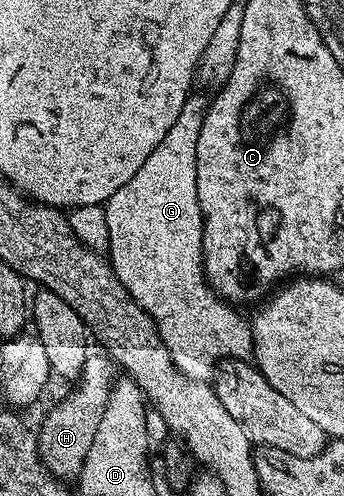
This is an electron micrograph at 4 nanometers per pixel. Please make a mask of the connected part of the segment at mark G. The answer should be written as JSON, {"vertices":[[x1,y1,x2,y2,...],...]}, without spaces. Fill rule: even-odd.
{"vertices":[[199,90,189,94,178,114,178,122,174,122,166,138,154,146,154,154,150,154,150,158,142,162,138,174,134,174,134,178,130,178,130,182,126,182,126,186,122,186,122,190,115,192,103,205,108,227,106,256,112,265,112,273,140,303,142,310,151,316,172,363,181,372,189,374,199,373,199,368,227,359,248,360,254,352,251,323,243,320,236,313,239,311,227,300,221,300,204,277,204,215,198,202,196,147,209,103,209,97,204,97]]}

